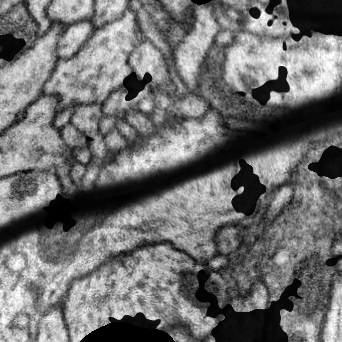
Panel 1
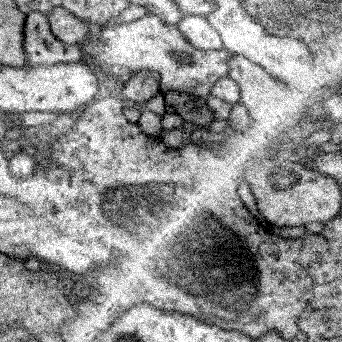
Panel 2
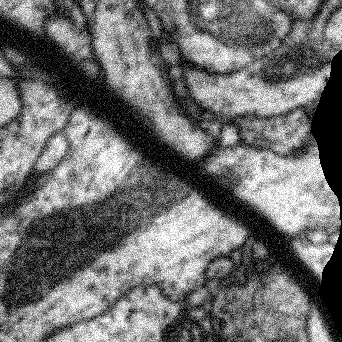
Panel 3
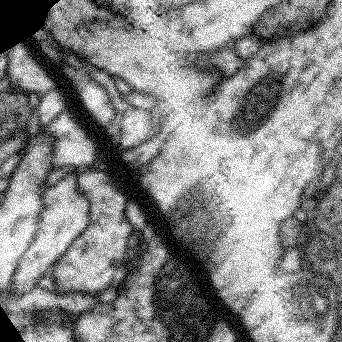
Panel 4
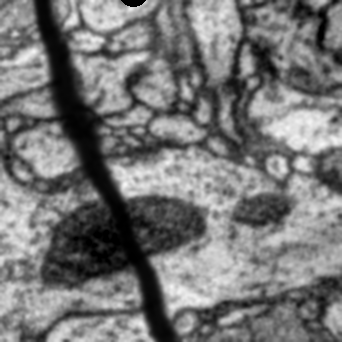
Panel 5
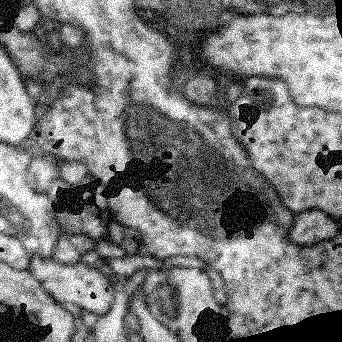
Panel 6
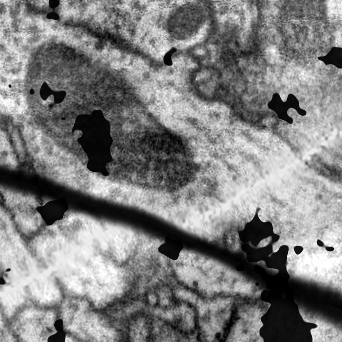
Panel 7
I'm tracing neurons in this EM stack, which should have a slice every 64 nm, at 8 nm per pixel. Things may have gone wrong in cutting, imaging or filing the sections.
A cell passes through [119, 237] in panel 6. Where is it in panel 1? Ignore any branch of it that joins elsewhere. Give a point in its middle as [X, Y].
[34, 144]

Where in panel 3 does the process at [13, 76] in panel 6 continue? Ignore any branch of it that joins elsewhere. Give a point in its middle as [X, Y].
[292, 77]

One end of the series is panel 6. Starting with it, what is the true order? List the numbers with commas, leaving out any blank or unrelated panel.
6, 2, 7, 1, 5, 4, 3

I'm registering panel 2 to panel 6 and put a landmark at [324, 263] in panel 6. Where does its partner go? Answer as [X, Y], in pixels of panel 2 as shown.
[306, 341]

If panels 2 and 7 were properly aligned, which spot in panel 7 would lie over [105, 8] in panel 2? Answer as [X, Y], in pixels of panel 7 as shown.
[142, 326]

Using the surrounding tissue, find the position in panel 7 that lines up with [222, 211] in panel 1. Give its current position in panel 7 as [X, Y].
[205, 107]

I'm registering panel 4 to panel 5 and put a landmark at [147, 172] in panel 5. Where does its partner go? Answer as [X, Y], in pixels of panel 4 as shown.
[153, 182]

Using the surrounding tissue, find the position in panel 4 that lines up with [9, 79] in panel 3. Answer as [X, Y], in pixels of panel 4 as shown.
[57, 191]

